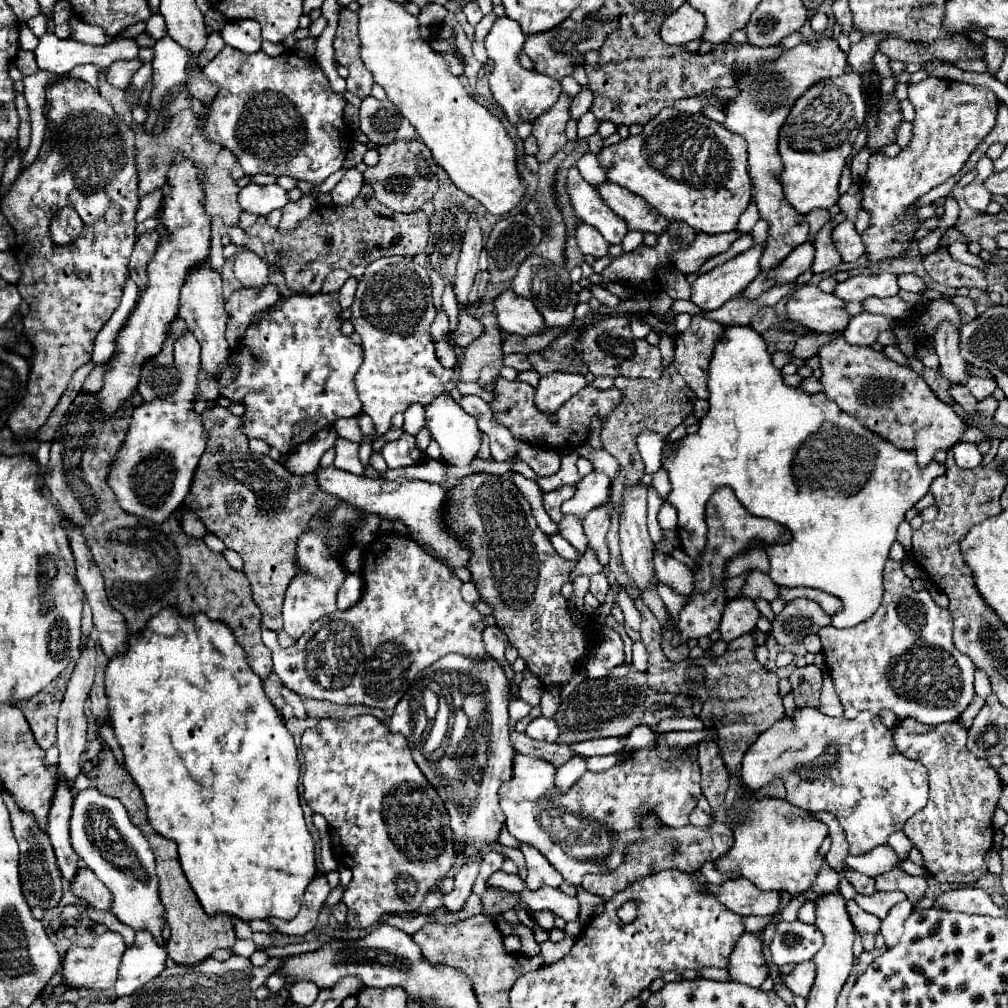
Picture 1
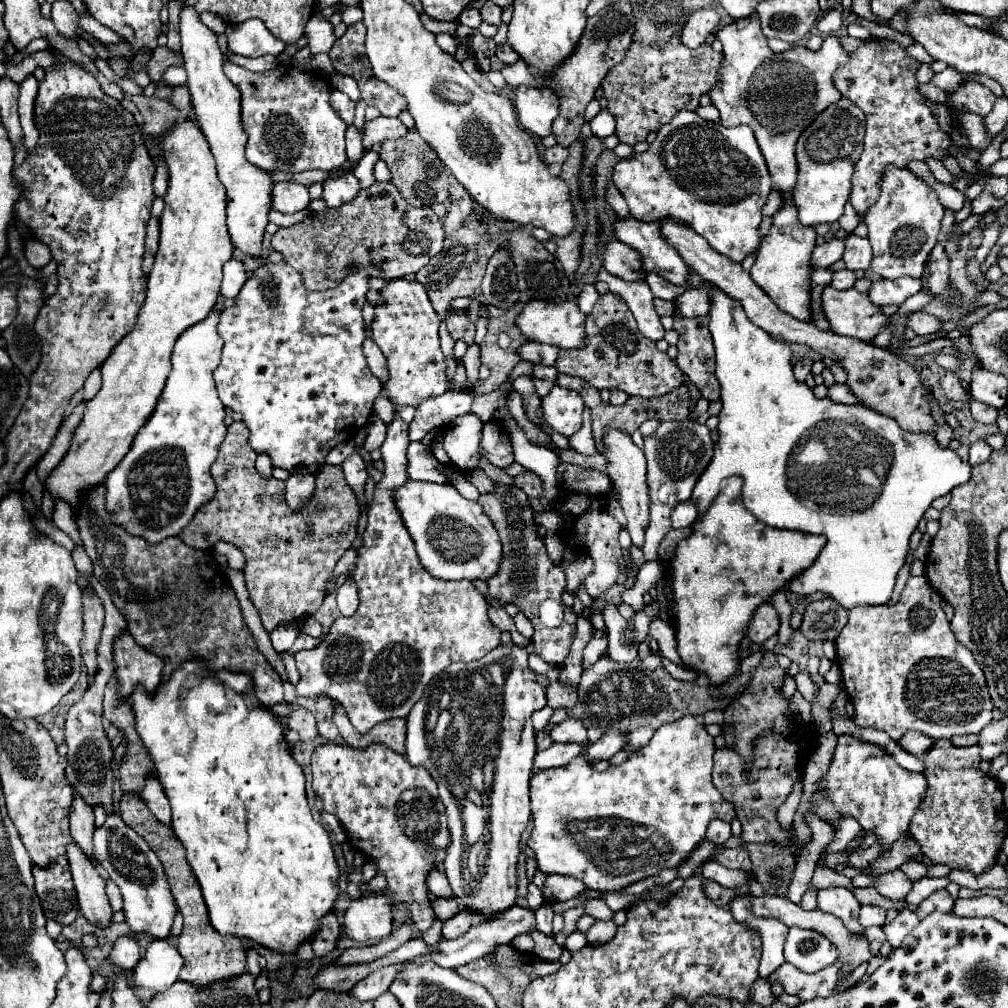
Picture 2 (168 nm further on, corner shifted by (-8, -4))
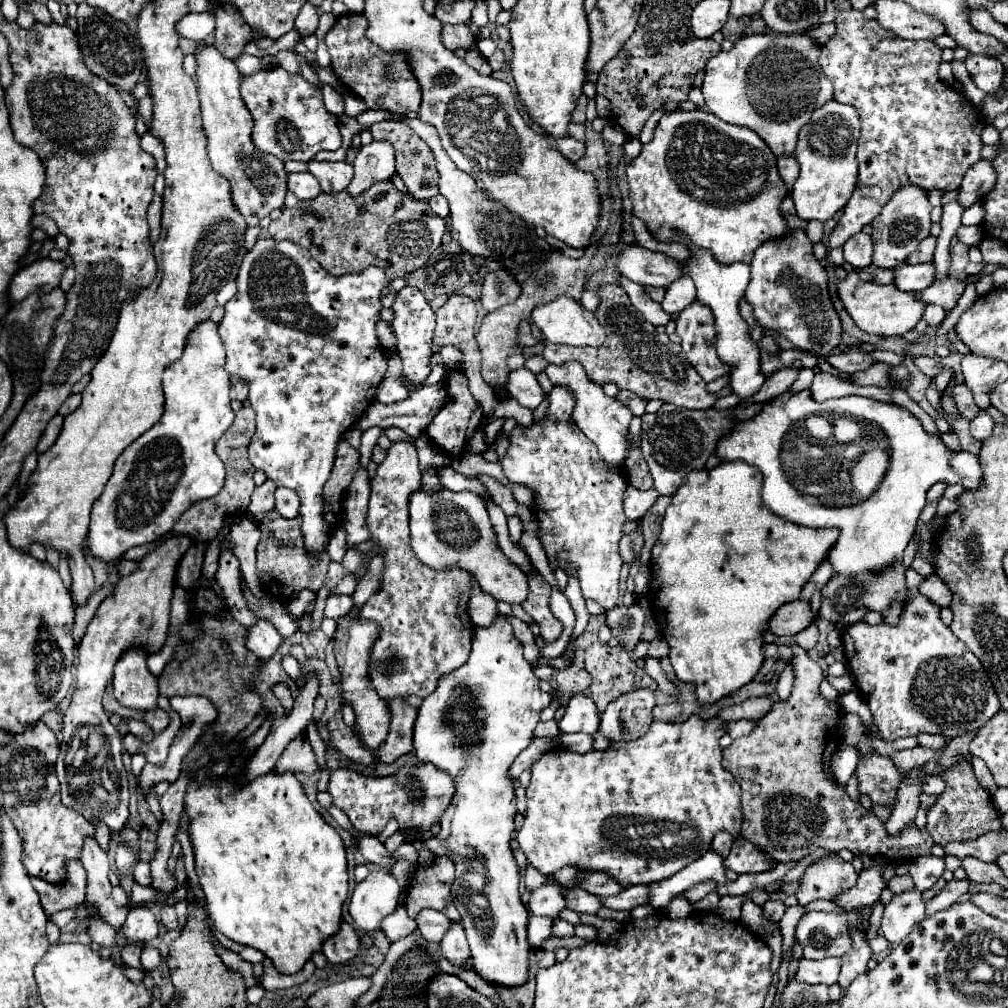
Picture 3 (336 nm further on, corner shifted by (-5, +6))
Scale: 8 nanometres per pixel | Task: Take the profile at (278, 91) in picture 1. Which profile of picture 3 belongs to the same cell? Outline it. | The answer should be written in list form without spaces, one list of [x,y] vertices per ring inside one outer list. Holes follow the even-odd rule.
[[[275,66],[243,76],[241,98],[255,120],[251,140],[259,152],[273,154],[283,162],[309,162],[319,150],[339,150],[343,144],[339,120],[325,108],[321,86],[309,84],[301,74],[289,74],[281,66]]]

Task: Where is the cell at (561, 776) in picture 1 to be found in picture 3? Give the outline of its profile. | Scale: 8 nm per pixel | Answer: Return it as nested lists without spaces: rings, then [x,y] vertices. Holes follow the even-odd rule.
[[[637,690],[613,700],[605,712],[601,712],[599,732],[609,742],[629,742],[645,734],[653,722],[651,710],[655,698],[649,690]]]

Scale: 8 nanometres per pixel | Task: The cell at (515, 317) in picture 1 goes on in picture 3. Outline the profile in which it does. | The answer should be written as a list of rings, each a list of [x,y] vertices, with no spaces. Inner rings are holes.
[[[555,298],[549,304],[541,304],[533,310],[531,318],[553,344],[601,346],[605,342],[605,330],[599,326],[595,314],[573,298]]]

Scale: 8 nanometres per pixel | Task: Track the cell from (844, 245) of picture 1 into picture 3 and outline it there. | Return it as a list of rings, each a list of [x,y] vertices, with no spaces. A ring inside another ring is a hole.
[[[855,234],[853,238],[849,238],[843,246],[845,252],[845,260],[853,266],[853,268],[867,268],[871,266],[871,254],[873,254],[873,242],[869,234]]]

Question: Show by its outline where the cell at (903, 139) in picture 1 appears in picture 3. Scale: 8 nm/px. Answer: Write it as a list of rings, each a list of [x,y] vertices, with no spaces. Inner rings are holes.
[[[927,236],[927,238],[917,246],[917,250],[907,258],[907,262],[909,262],[909,264],[933,264],[935,244],[937,244],[937,238]]]

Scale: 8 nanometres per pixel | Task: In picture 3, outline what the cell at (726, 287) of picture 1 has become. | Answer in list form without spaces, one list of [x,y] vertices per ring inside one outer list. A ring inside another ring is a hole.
[[[677,278],[677,282],[673,282],[667,288],[665,300],[661,302],[661,306],[667,314],[673,316],[693,302],[695,302],[695,284],[691,282],[691,278]]]

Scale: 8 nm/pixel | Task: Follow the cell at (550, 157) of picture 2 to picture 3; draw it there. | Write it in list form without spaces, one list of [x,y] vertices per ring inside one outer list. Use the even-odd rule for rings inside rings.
[[[557,138],[557,150],[571,162],[577,162],[585,154],[585,144],[577,142],[575,138]]]

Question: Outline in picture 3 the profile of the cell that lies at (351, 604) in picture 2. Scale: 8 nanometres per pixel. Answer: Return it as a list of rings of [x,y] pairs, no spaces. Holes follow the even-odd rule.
[[[376,555],[367,568],[367,574],[359,580],[355,592],[353,592],[353,606],[361,608],[365,604],[365,600],[373,594],[373,590],[379,590],[379,584],[382,582],[383,559],[380,555]]]

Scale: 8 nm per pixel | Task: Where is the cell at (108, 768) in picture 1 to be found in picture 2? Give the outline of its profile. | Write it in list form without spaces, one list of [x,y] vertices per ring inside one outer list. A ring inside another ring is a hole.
[[[130,794],[122,796],[120,814],[122,814],[122,820],[138,836],[142,836],[148,842],[148,846],[158,854],[158,860],[162,862],[162,868],[168,876],[168,884],[172,888],[172,896],[176,900],[176,906],[178,906],[180,914],[184,916],[184,928],[182,928],[182,934],[178,938],[178,952],[184,958],[184,968],[180,972],[180,980],[190,982],[198,988],[206,988],[206,986],[212,986],[216,982],[224,982],[224,980],[242,976],[246,972],[246,950],[244,950],[240,938],[220,936],[212,928],[212,924],[208,920],[208,910],[206,910],[206,904],[202,898],[200,884],[198,884],[198,880],[196,880],[196,876],[194,876],[194,872],[186,860],[184,846],[174,836],[172,828],[158,822],[154,818],[154,814],[148,810],[146,802],[136,798],[136,796],[130,796]]]

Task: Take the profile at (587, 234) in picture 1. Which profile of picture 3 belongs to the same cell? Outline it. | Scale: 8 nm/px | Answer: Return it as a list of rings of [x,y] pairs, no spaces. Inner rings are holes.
[[[639,244],[623,246],[617,256],[617,272],[641,286],[669,286],[679,278],[679,266],[663,252],[647,250]]]

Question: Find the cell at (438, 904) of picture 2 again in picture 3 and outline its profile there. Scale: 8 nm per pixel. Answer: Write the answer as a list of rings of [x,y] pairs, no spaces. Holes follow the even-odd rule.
[[[449,856],[435,858],[433,866],[419,866],[415,872],[415,882],[407,890],[407,912],[411,918],[423,908],[433,908],[443,912],[451,920],[459,920],[459,912],[451,900],[455,866]]]

